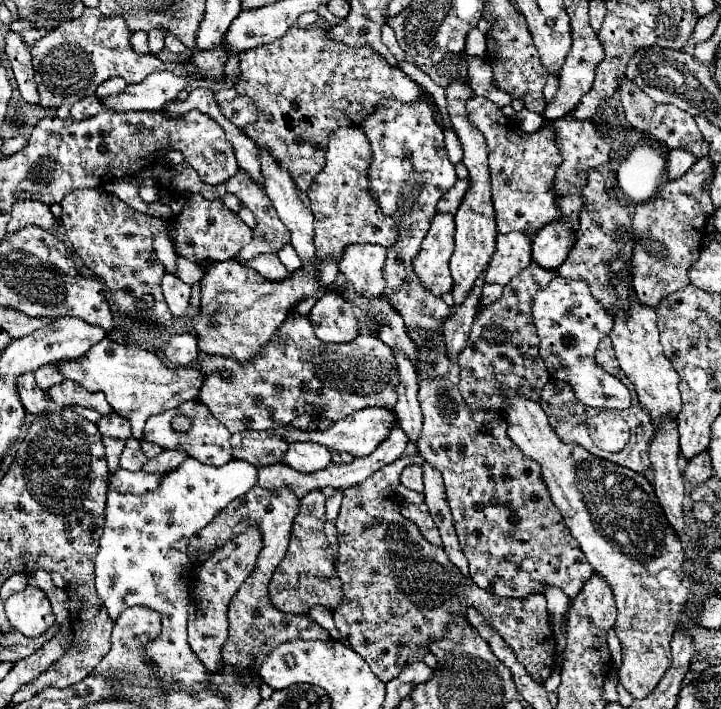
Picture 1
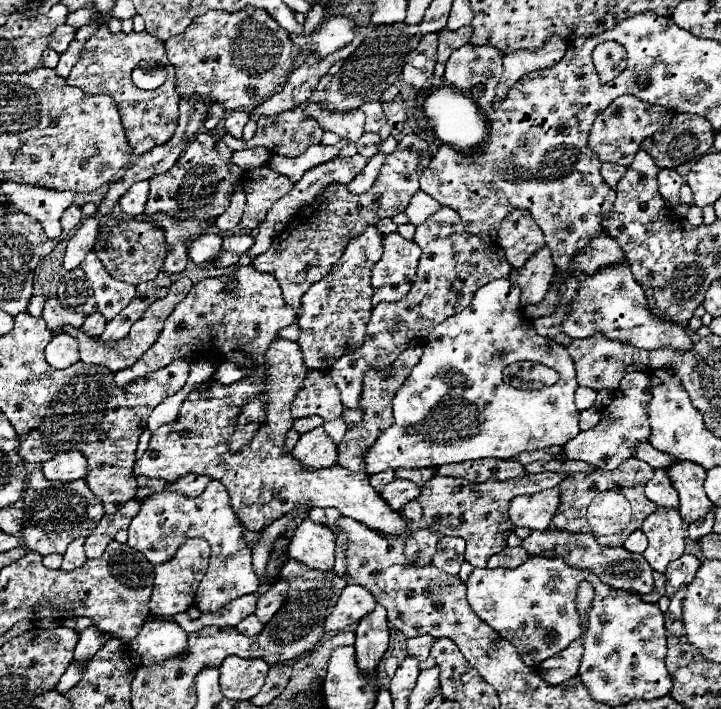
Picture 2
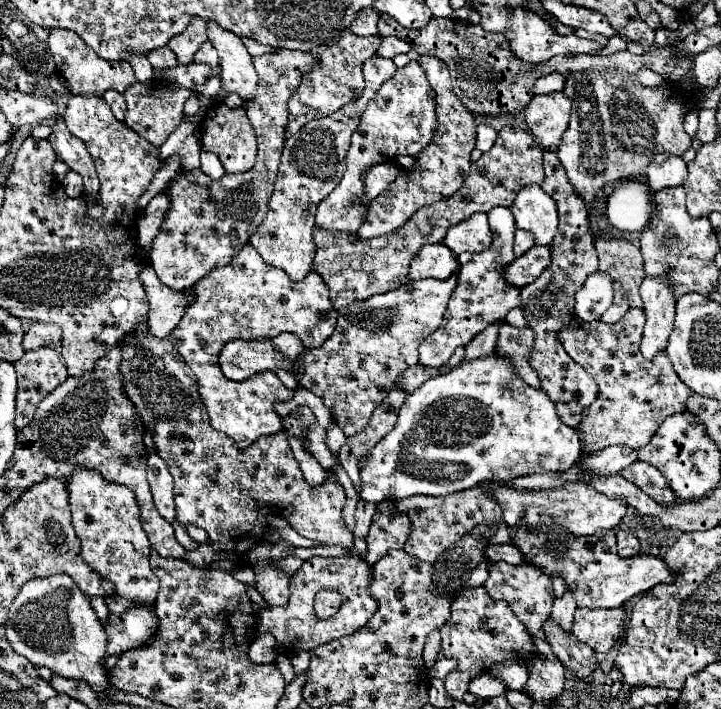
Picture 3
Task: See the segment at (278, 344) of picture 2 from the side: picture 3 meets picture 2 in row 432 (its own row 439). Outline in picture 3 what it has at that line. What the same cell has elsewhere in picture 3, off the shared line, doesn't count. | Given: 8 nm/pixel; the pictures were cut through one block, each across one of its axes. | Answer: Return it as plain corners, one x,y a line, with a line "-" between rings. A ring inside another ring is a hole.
140,322
138,326
134,326
134,330
122,338
120,346
122,346
122,362
120,362
118,370
122,374
122,390
134,404
142,424
148,424
148,428
152,430
156,452
166,462
166,466
174,478
176,518
182,526
194,524
194,526
206,530
208,540
212,544
212,546
198,546
196,550
186,550
184,560
190,566
200,568
200,570
210,570
212,564
220,562
220,560
232,560
232,562
236,562
238,568
250,566
258,578
256,590
264,596
264,600
270,606
286,606
288,596
290,596
290,590
288,590
290,574
280,572
280,568
274,560
250,562
246,558
246,554
252,552
254,546
248,546
248,544
252,540
256,540
258,536
262,542
270,534
270,526
268,526
266,518
270,514
276,514
276,516
282,516
304,538
318,540
320,544
340,544
346,548
352,546
354,534
350,530
346,530
346,524
342,522
342,516
340,516
346,496
344,496
344,488
338,482
336,474
326,472
322,486
312,488
304,480
302,470
300,470
296,458
292,456
286,432
262,436
262,438
258,438
258,442
254,442
254,446
248,446
246,450
238,450
230,436
226,436
210,426
206,406
198,394
196,376
192,374
190,366
186,366
186,362
182,360
178,350
172,346
170,338
164,338
164,340
154,338
150,334
148,324

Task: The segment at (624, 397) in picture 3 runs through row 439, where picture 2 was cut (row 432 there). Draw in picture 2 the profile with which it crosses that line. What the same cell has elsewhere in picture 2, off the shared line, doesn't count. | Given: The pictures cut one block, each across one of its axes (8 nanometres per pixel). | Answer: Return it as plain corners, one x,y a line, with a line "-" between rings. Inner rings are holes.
630,372
620,382
618,390
612,392
612,402
600,408
600,422
596,428
580,432
574,440
566,442
566,458
582,460
602,470
614,470
624,460
632,458
636,444
648,442
650,438
650,424
646,416
646,406
652,400
652,384
650,378
642,372

